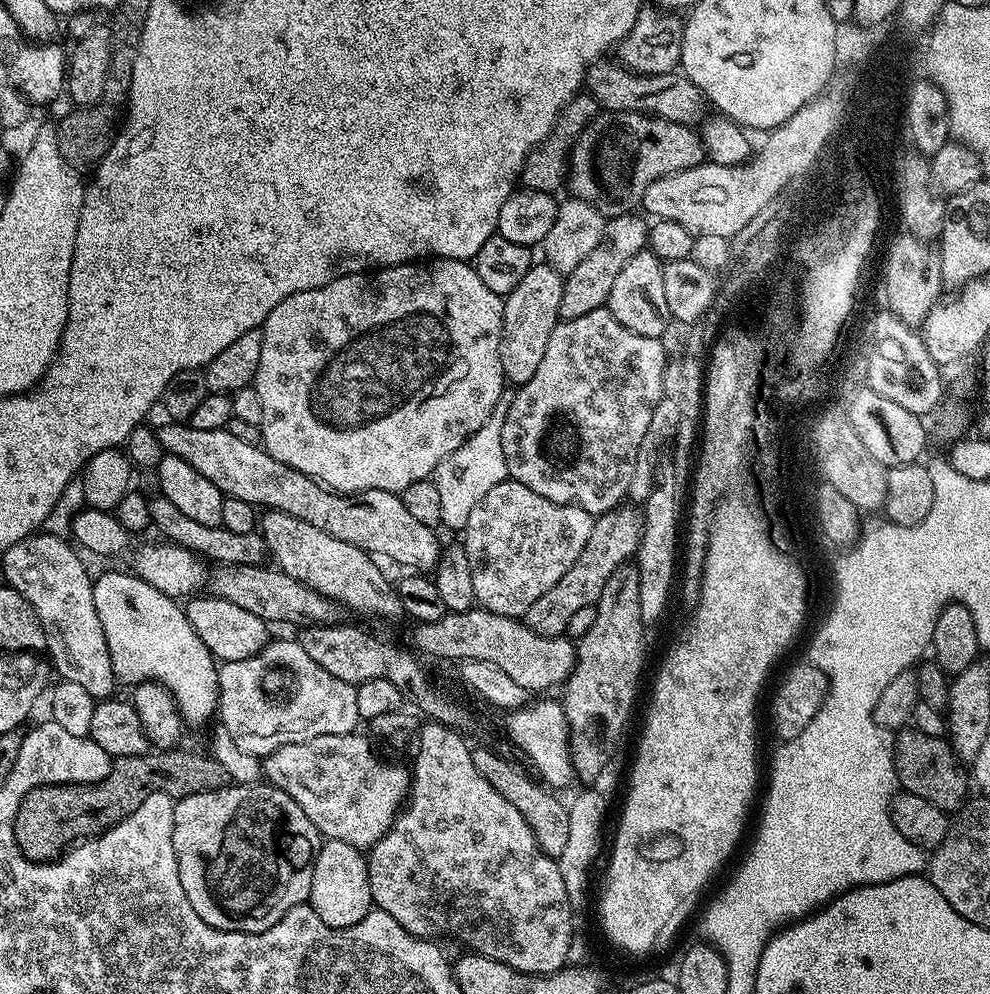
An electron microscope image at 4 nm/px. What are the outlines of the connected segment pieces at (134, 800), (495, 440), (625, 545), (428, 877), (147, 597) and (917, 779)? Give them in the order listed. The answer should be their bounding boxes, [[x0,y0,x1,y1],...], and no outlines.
[[18,756,153,863],[434,386,516,530],[522,506,642,637],[366,722,574,976],[93,571,220,725],[892,726,966,814]]

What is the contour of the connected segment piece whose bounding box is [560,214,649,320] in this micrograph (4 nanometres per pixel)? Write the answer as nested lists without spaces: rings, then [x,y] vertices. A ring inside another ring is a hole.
[[[613,215],[604,225],[598,246],[594,246],[594,250],[590,250],[590,254],[586,254],[586,258],[582,258],[582,262],[578,262],[578,266],[574,266],[574,270],[564,276],[560,320],[578,318],[582,314],[590,314],[590,310],[607,305],[614,278],[618,278],[618,270],[622,270],[622,266],[626,266],[634,254],[645,251],[649,243],[649,225],[643,215],[636,215]]]

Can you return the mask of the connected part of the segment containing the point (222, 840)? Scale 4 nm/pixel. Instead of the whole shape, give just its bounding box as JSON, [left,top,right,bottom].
[172,782,322,932]

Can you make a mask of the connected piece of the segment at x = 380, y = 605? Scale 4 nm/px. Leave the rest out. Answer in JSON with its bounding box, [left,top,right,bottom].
[258,511,401,616]

